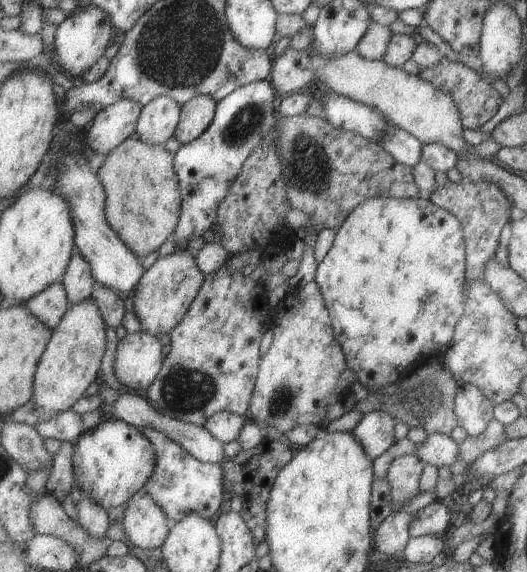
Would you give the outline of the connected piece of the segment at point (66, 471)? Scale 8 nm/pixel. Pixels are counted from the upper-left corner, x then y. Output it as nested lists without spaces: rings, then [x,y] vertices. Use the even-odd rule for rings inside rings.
[[[61,441],[61,450],[52,455],[52,469],[43,487],[43,491],[60,503],[69,497],[68,494],[73,483],[72,454],[73,443]]]

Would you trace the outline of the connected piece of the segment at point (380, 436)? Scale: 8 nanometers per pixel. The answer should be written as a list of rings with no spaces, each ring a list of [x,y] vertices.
[[[371,411],[362,416],[350,433],[353,440],[362,444],[367,458],[373,461],[396,441],[393,437],[396,423],[387,412]]]

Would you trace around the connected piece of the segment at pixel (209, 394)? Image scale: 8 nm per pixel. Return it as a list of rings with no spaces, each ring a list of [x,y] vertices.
[[[227,262],[215,272],[204,275],[193,302],[183,315],[181,322],[168,332],[170,350],[163,359],[155,380],[147,387],[147,400],[161,414],[186,423],[203,427],[209,416],[219,411],[227,411],[239,416],[247,416],[249,399],[258,372],[259,342],[267,324],[270,323],[272,310],[267,304],[264,279],[253,280],[243,276],[241,270],[229,270]]]

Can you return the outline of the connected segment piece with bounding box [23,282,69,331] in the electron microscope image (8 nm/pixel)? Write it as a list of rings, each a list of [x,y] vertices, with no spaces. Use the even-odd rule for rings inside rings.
[[[53,282],[39,294],[31,296],[23,305],[29,314],[33,314],[41,324],[45,324],[47,330],[52,331],[67,312],[69,304],[62,283]]]

